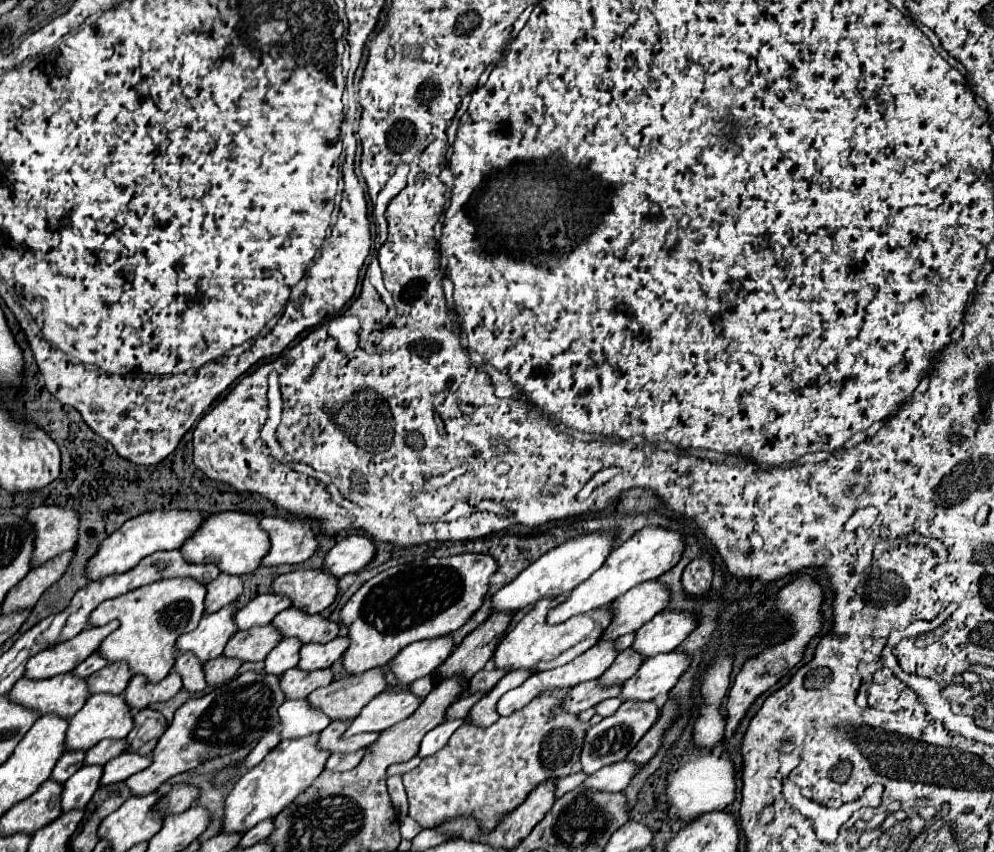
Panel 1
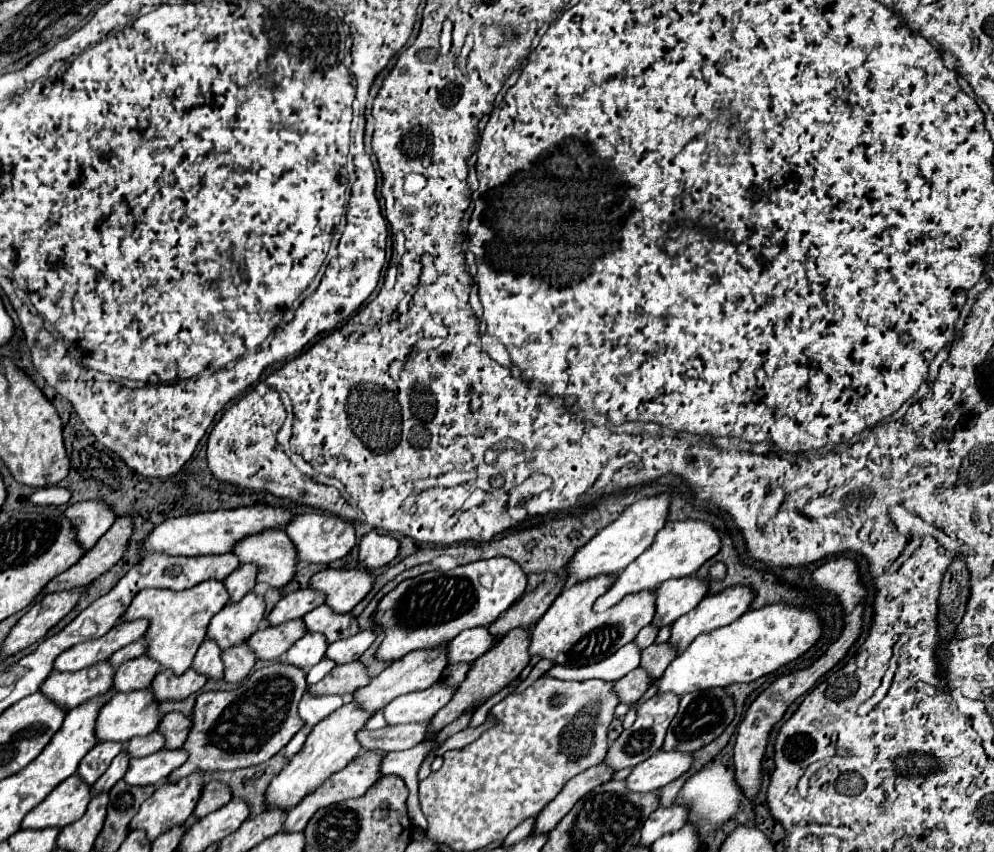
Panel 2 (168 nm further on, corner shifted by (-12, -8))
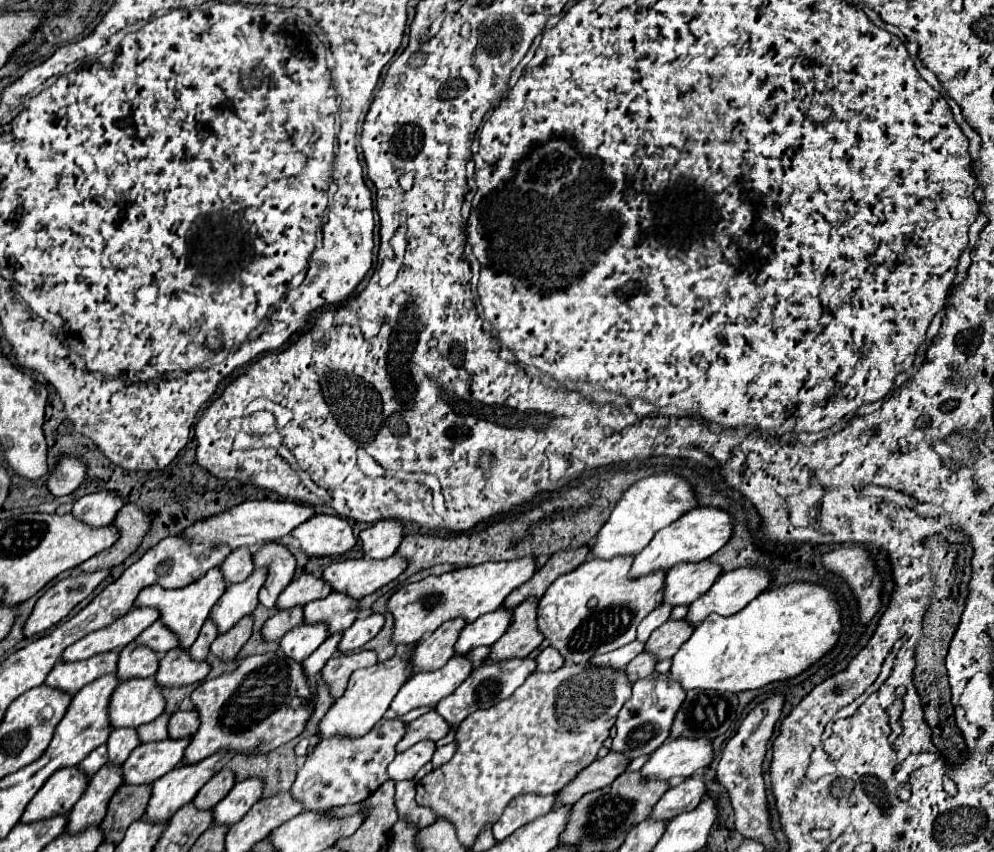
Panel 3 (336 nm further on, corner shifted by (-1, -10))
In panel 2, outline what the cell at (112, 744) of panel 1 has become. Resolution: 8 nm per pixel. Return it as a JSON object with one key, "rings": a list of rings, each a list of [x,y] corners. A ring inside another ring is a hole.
{"rings":[[[154,731],[152,735],[146,737],[136,737],[126,745],[130,757],[146,757],[160,751],[162,747],[164,747],[164,735],[160,731]]]}

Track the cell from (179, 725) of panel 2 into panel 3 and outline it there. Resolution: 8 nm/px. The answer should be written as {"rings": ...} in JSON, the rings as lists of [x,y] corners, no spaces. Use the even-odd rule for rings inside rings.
{"rings":[[[195,711],[173,713],[169,717],[169,739],[185,739],[199,727],[199,717]]]}

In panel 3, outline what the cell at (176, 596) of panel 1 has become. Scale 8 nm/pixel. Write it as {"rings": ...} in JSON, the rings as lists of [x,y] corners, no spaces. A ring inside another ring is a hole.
{"rings":[[[211,569],[205,577],[201,577],[201,579],[197,579],[197,581],[193,581],[193,585],[187,585],[187,587],[181,587],[181,589],[163,589],[163,587],[159,587],[159,585],[149,585],[149,587],[145,587],[139,595],[137,595],[137,599],[135,599],[135,603],[133,603],[133,607],[153,607],[153,609],[157,609],[159,611],[159,619],[161,619],[161,623],[171,631],[171,633],[175,633],[177,635],[177,639],[179,639],[179,649],[183,649],[183,651],[187,651],[191,645],[193,645],[193,641],[197,639],[197,635],[199,635],[199,629],[203,627],[203,623],[207,621],[207,617],[209,617],[209,611],[211,611],[211,607],[217,603],[217,599],[225,593],[225,581],[223,581],[223,575],[221,575],[221,571],[219,569]]]}

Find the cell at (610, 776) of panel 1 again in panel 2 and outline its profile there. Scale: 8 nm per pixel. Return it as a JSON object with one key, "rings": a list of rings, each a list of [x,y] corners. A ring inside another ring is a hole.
{"rings":[[[658,751],[644,763],[636,765],[632,775],[626,779],[626,785],[630,791],[636,793],[646,793],[646,791],[656,791],[670,781],[678,779],[692,767],[692,753],[684,751]]]}

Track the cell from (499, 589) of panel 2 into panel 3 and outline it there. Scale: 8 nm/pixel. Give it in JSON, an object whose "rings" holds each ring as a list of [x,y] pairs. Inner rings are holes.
{"rings":[[[525,557],[507,563],[481,563],[475,567],[463,567],[443,575],[429,575],[419,583],[405,585],[387,599],[387,611],[395,617],[391,641],[395,645],[417,645],[423,637],[431,635],[445,621],[461,617],[463,621],[473,623],[477,617],[499,609],[505,597],[519,585],[529,581],[533,573],[535,559]]]}

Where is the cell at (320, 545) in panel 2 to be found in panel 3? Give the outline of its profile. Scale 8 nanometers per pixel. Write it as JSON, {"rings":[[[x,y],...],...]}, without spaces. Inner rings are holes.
{"rings":[[[313,515],[291,533],[303,553],[315,557],[343,555],[355,545],[351,525],[337,515]]]}

